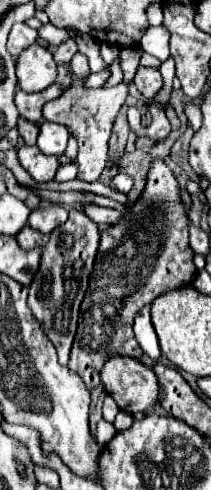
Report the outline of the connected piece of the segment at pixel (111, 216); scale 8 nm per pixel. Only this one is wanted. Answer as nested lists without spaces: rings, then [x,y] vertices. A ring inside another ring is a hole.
[[[96,204],[84,206],[84,214],[88,214],[88,218],[94,220],[96,224],[114,224],[122,216],[120,210],[112,210],[112,208],[96,206]]]

